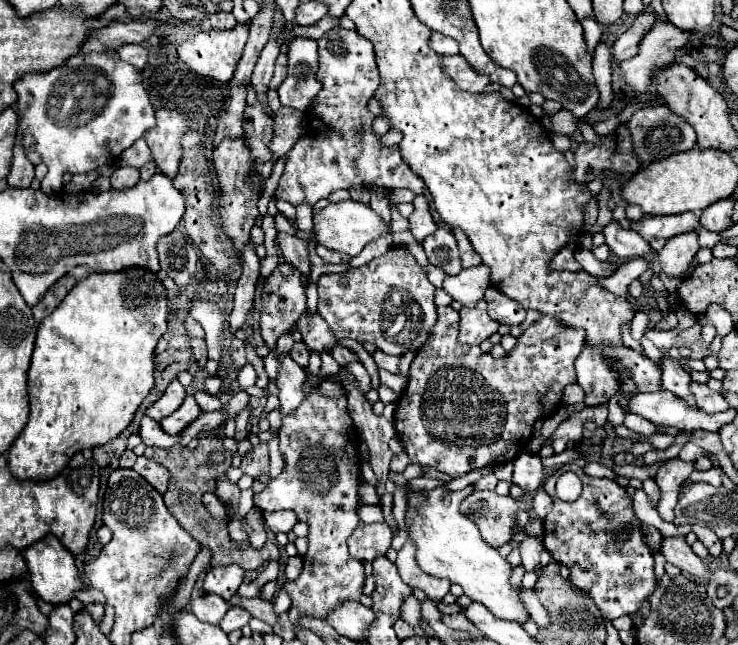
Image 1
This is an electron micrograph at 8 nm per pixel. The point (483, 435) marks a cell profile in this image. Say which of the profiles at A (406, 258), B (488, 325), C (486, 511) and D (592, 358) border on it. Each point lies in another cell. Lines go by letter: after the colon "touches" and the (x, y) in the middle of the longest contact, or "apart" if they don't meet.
A: touches (430, 331)
B: touches (458, 332)
C: apart
D: touches (575, 361)

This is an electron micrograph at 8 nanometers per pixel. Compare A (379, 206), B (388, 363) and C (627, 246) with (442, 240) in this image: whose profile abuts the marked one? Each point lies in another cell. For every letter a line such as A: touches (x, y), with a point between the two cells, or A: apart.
A: apart
B: apart
C: apart

